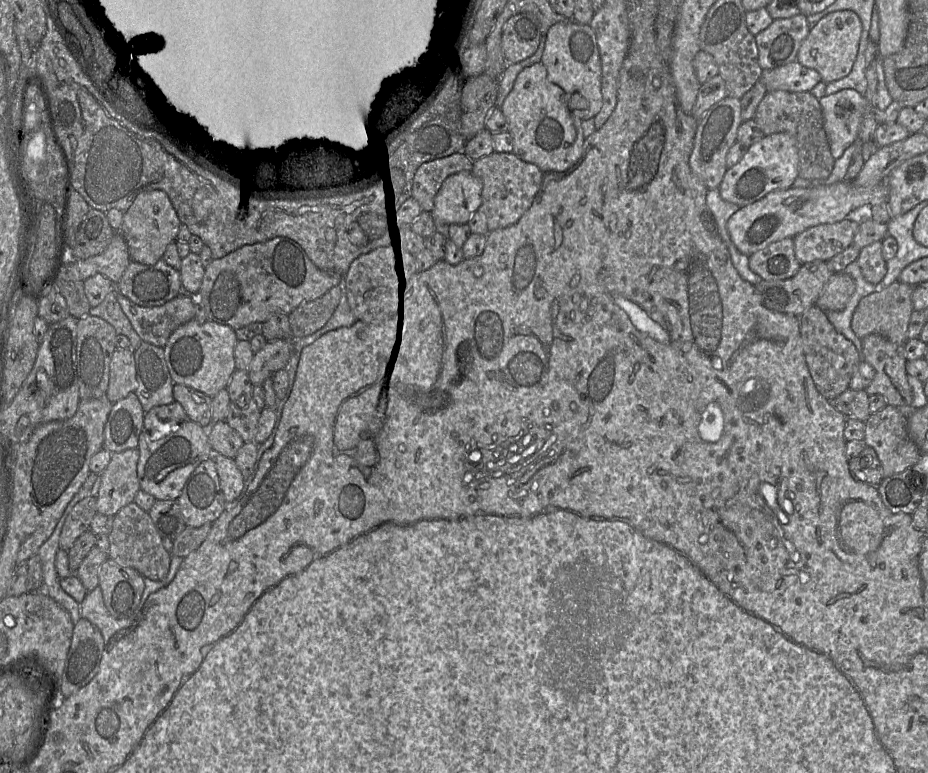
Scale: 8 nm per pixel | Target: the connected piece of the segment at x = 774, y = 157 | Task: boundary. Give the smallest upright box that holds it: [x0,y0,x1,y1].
[719,132,799,207]

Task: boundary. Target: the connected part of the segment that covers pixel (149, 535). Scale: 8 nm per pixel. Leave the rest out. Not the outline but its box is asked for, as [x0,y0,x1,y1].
[109,501,172,580]

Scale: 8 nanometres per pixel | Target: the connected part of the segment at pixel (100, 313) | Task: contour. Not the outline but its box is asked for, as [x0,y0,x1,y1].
[89,289,143,351]

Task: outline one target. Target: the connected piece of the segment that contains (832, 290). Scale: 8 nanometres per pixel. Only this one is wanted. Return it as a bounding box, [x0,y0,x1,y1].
[815,273,855,312]

